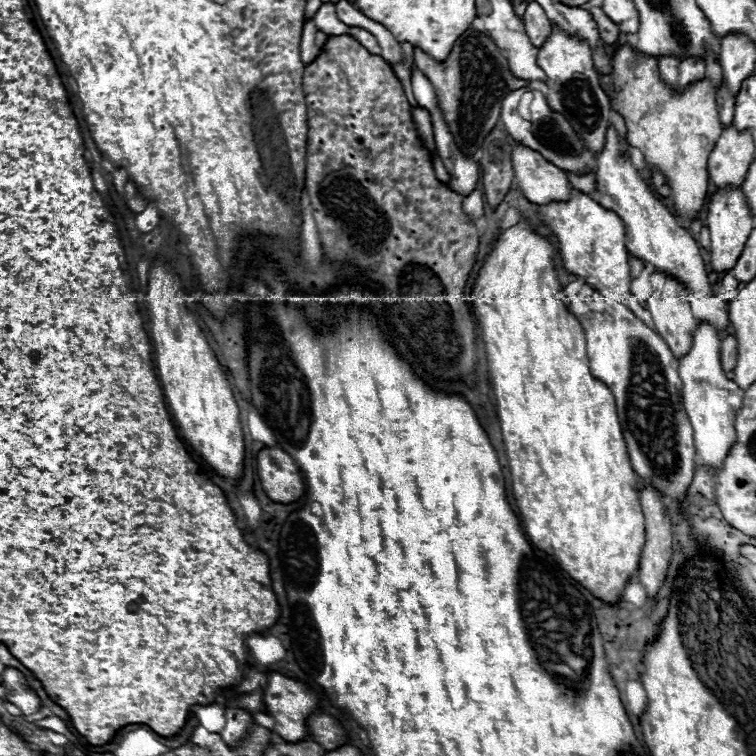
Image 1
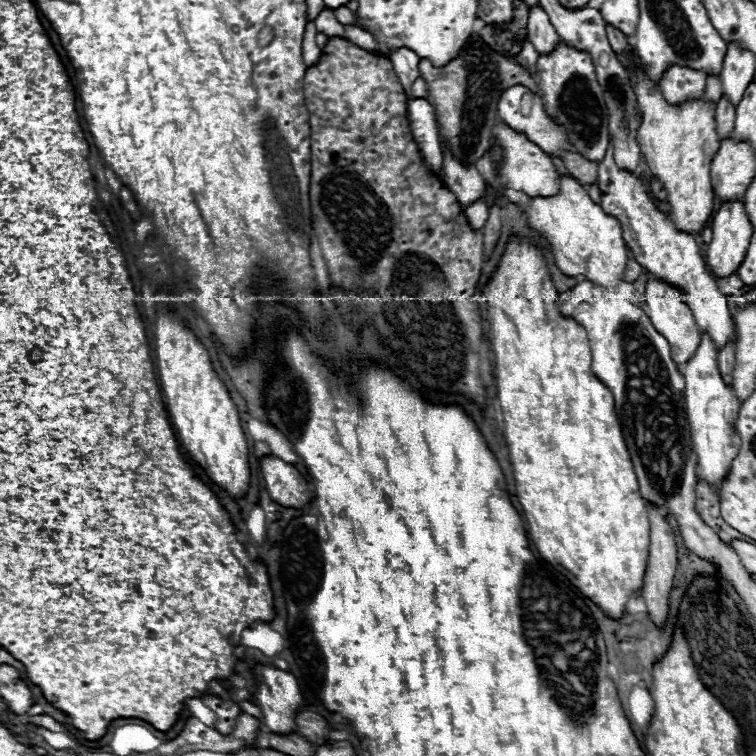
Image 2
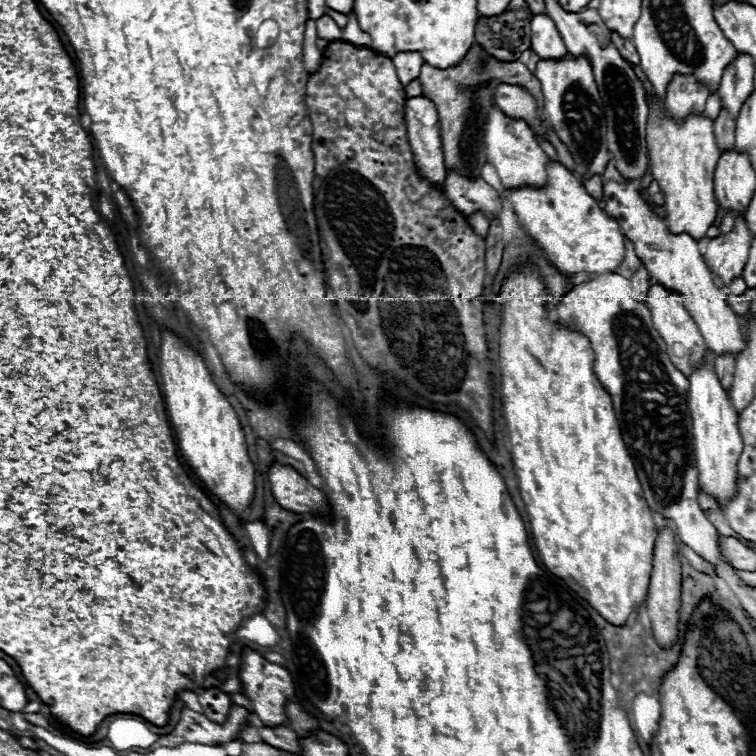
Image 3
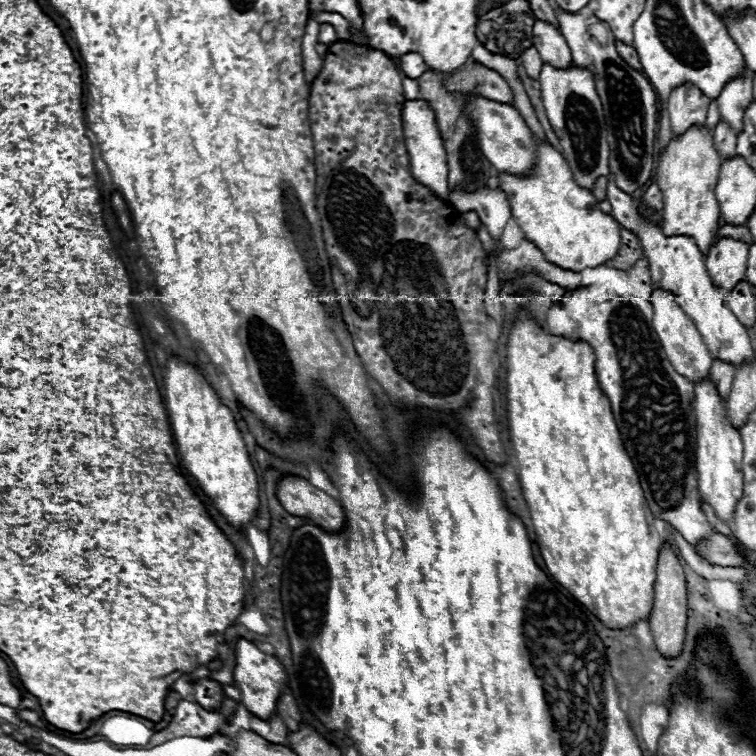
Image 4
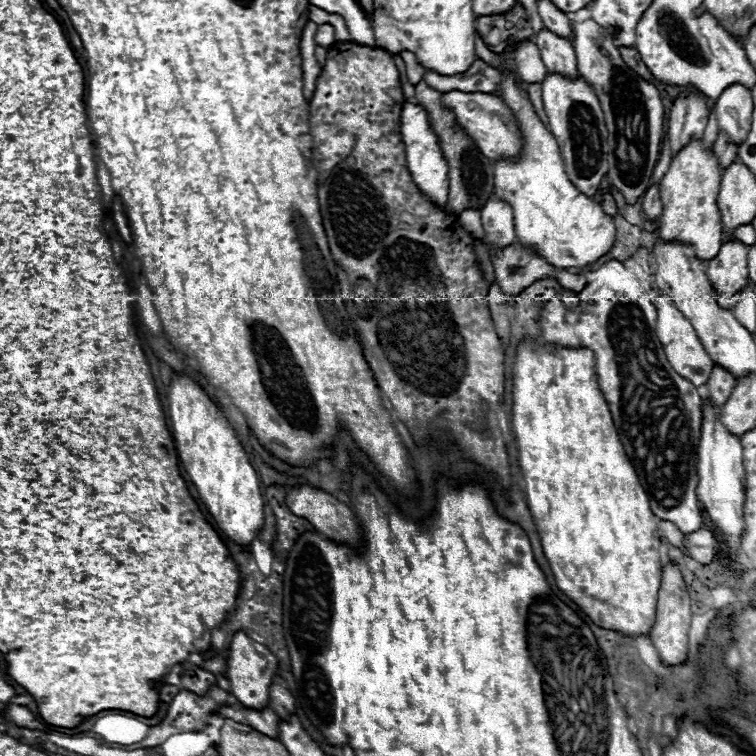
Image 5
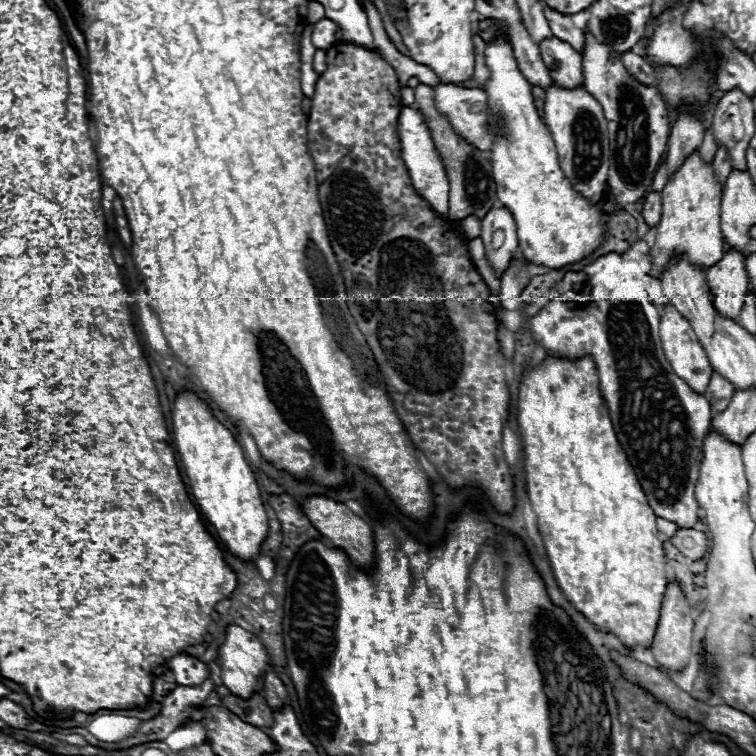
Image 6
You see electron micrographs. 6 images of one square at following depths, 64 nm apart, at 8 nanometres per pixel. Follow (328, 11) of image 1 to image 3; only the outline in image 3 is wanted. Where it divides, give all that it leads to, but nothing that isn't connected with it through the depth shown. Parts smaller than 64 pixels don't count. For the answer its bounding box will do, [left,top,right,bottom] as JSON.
[316,16,342,42]

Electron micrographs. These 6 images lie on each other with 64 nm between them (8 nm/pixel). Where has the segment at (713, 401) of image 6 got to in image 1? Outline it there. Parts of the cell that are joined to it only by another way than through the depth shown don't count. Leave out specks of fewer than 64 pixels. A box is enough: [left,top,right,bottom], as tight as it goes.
[720,336,736,372]

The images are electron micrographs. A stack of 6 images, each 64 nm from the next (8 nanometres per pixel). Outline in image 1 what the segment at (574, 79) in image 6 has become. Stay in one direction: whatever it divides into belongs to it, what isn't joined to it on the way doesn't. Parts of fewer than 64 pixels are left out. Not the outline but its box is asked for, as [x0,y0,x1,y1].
[524,2,552,48]

